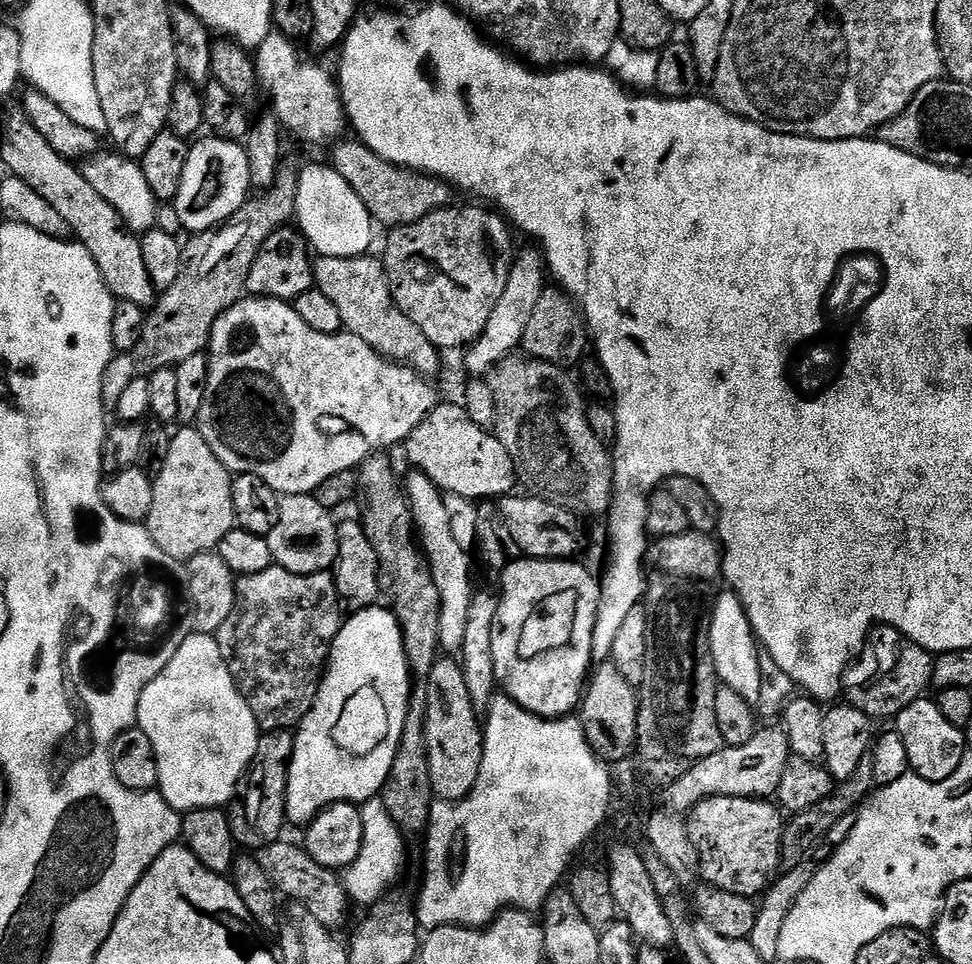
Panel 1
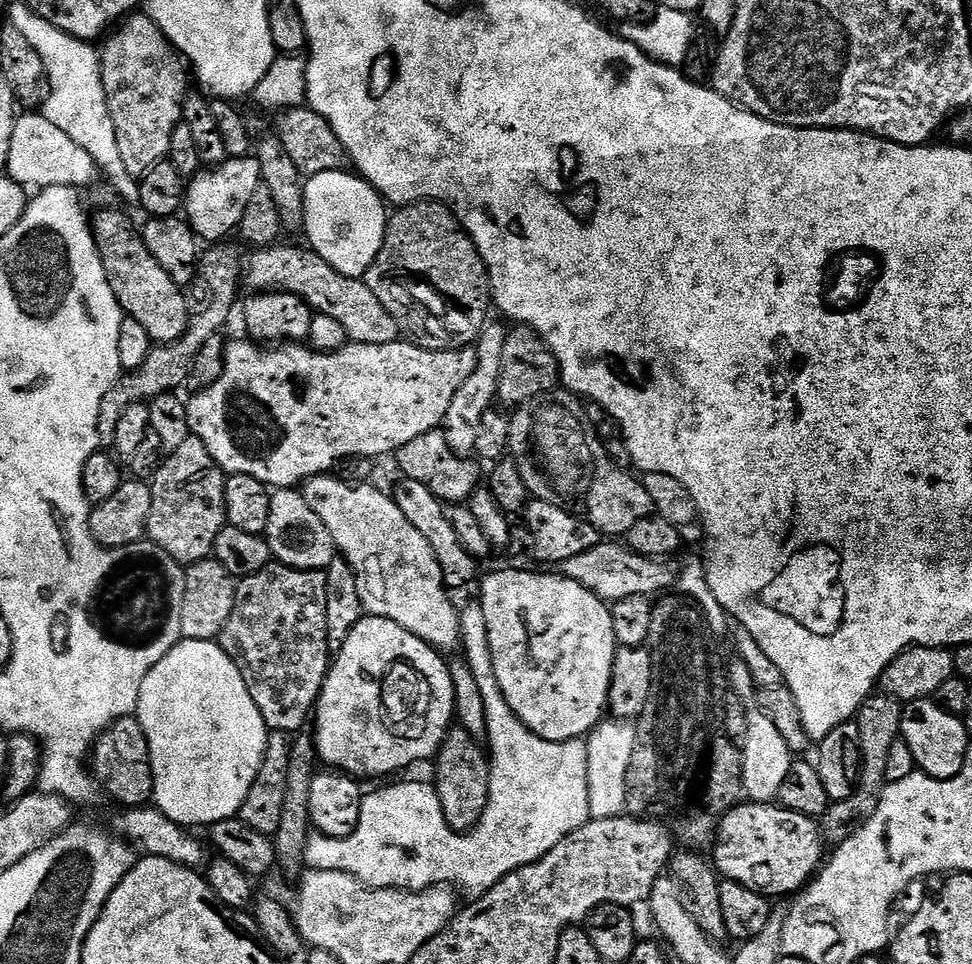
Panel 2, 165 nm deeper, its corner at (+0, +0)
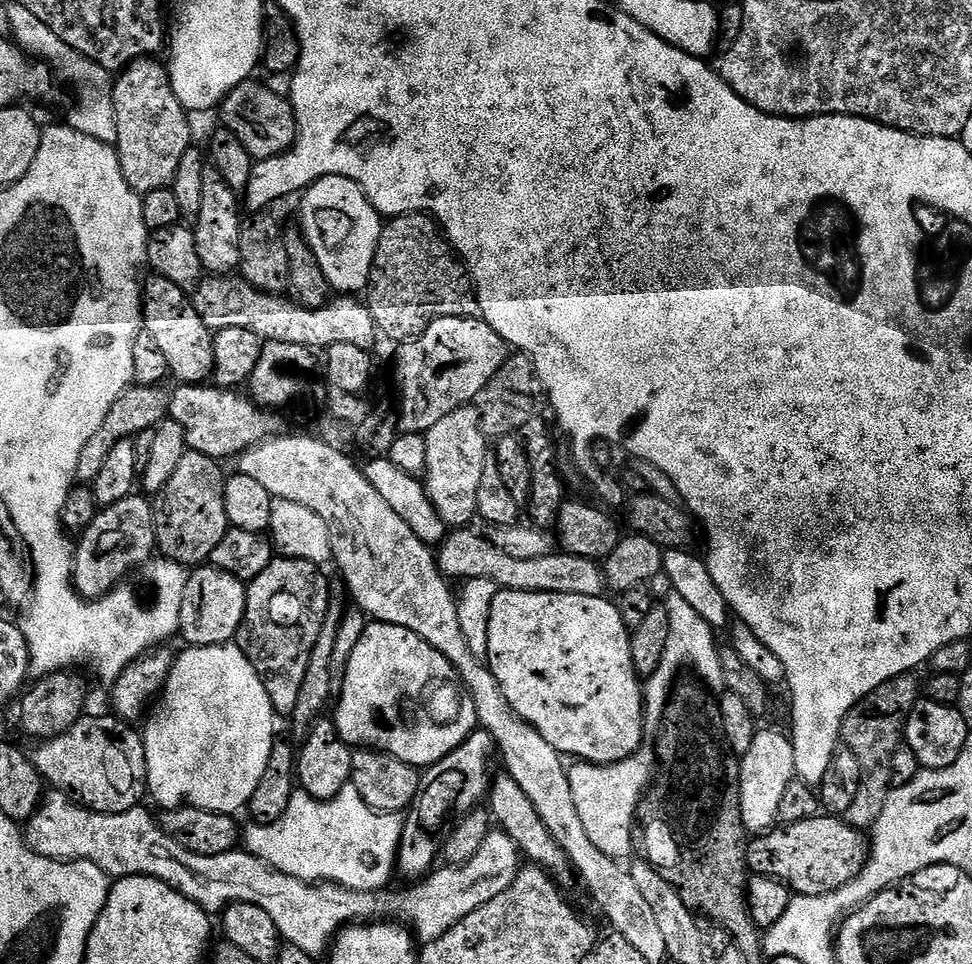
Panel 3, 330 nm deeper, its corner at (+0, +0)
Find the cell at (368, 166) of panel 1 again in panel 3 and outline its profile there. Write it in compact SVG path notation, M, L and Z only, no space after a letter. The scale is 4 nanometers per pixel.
M249 78L230 90L219 106L218 114L224 119L226 131L236 137L236 141L251 154L253 161L259 162L281 156L291 148L296 140L296 115L285 97L274 94L267 83L255 84L254 81Z

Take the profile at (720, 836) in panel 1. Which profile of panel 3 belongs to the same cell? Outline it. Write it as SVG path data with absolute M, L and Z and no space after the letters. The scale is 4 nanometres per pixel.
M817 814L802 822L773 826L767 832L753 835L747 845L749 873L780 880L798 896L821 896L846 886L864 868L870 851L869 841L861 829L852 828L839 816L827 814Z

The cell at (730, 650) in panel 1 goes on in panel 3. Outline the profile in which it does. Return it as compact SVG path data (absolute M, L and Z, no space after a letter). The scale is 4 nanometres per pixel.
M757 731L750 750L740 760L740 805L742 822L749 833L767 832L778 821L778 806L786 786L795 777L794 746L787 735L780 732Z

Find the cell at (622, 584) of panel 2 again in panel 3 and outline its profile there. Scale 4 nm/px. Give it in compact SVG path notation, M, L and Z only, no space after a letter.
M471 527L458 528L449 531L444 540L438 545L435 553L436 567L440 569L441 575L449 581L463 582L474 578L490 578L490 582L496 584L497 589L506 592L545 592L546 594L586 594L587 596L598 596L605 591L606 581L601 565L594 560L578 558L562 551L555 551L546 558L506 558L498 546L488 541L487 535L472 532Z

